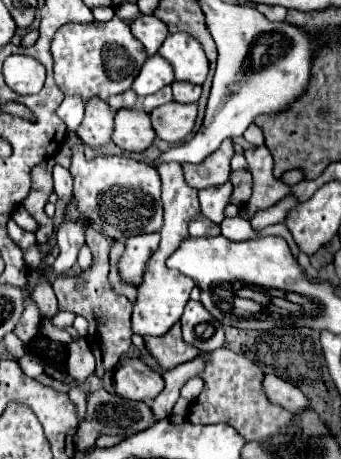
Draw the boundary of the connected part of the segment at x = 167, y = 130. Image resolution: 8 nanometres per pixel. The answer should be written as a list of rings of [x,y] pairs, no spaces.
[[[168,102],[152,110],[150,116],[152,116],[152,128],[158,138],[166,142],[178,142],[184,140],[184,136],[194,128],[198,116],[198,104]]]

